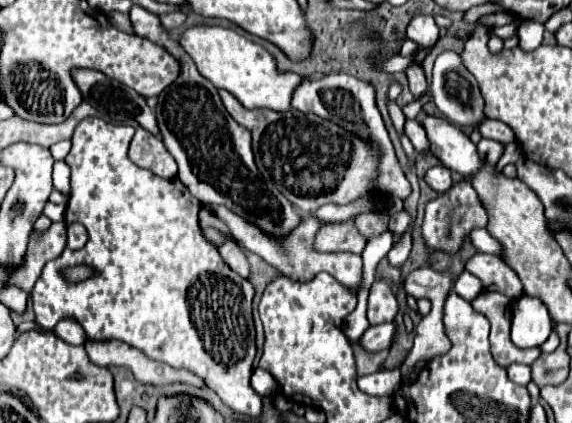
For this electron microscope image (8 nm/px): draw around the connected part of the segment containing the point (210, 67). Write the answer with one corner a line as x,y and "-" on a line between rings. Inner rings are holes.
196,25
184,31
180,37
180,45
196,63
200,75
210,79
214,87
230,91
246,109
272,109
272,111
288,111
292,105
292,93
304,79
318,79
323,73
302,77
292,71
278,71
276,59
258,43
248,41
232,29
224,27
206,27

